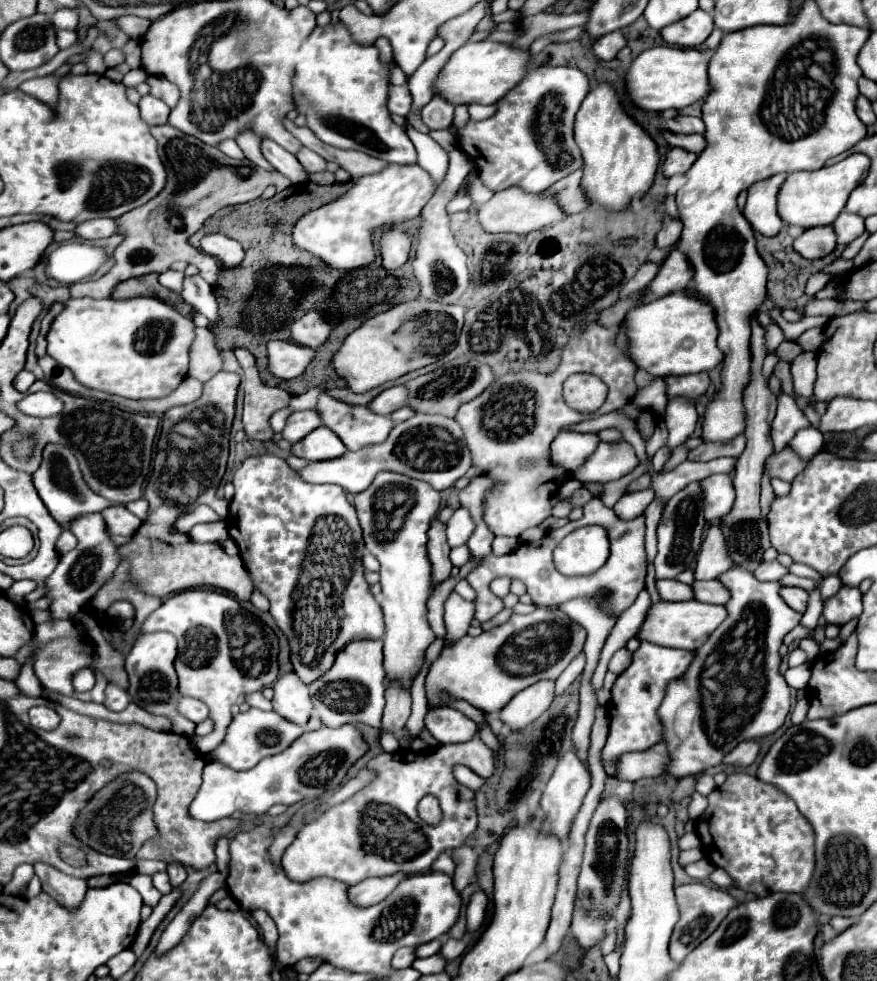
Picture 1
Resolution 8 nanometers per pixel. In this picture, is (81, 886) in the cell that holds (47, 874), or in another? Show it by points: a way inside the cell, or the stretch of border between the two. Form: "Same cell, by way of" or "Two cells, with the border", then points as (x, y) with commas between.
Same cell, by way of (64, 881)

